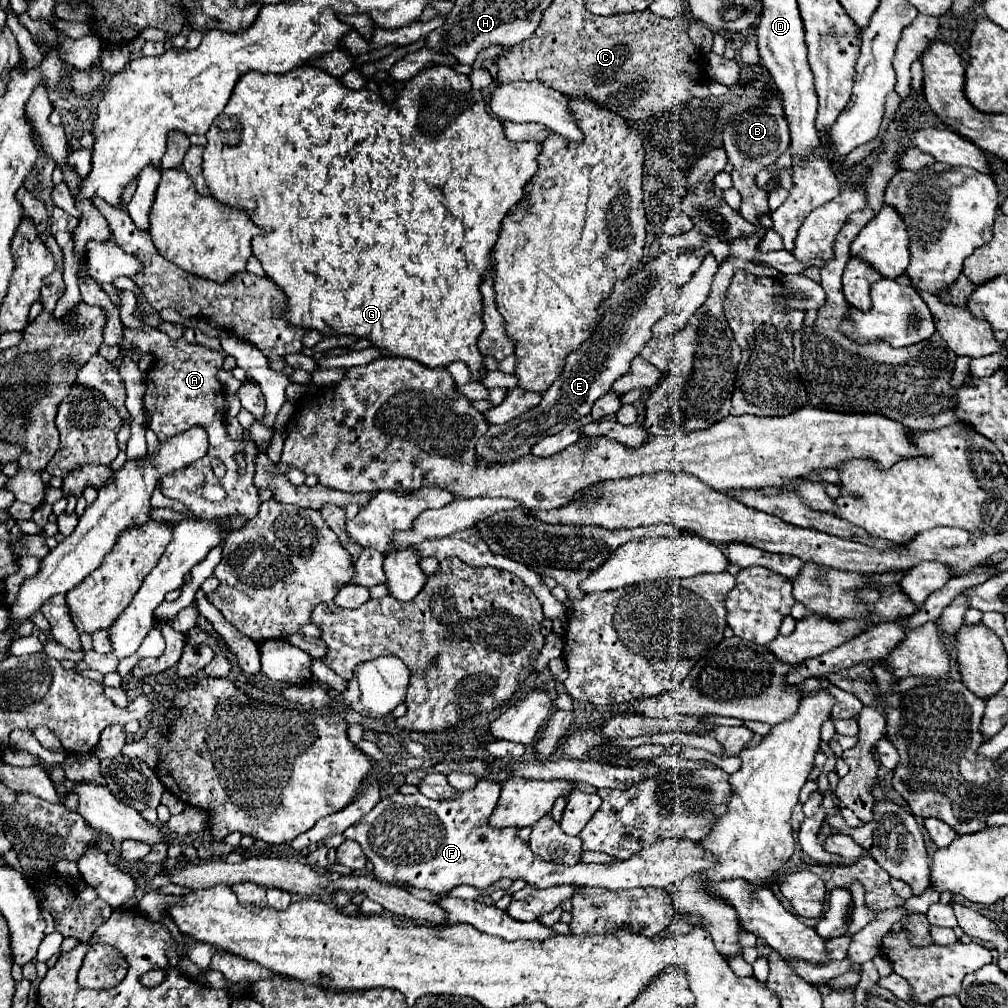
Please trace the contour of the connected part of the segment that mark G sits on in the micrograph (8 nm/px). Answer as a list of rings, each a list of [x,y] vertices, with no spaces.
[[[307,65],[297,67],[291,73],[285,73],[285,75],[261,75],[259,72],[252,71],[243,75],[235,85],[229,103],[225,105],[223,113],[219,117],[215,117],[211,129],[207,131],[207,139],[209,139],[209,143],[207,143],[205,153],[203,153],[203,173],[205,173],[207,185],[209,185],[211,197],[217,199],[217,201],[227,203],[231,209],[243,209],[251,217],[253,223],[257,223],[261,227],[271,227],[273,229],[269,235],[253,239],[253,257],[259,259],[259,263],[261,263],[261,267],[265,271],[265,277],[275,281],[279,285],[279,289],[283,289],[283,293],[287,297],[287,309],[283,311],[283,317],[287,317],[287,321],[291,321],[293,325],[315,329],[315,331],[319,331],[325,337],[331,337],[331,335],[335,335],[335,337],[337,335],[353,335],[357,339],[367,339],[369,337],[371,345],[375,349],[379,349],[383,357],[407,357],[407,359],[419,361],[425,367],[433,367],[433,369],[435,367],[447,367],[453,361],[463,361],[469,367],[471,379],[475,379],[475,381],[483,379],[485,365],[483,365],[483,355],[477,349],[477,341],[479,341],[479,335],[483,331],[483,321],[481,321],[481,315],[483,315],[483,295],[479,291],[479,285],[483,283],[483,273],[487,273],[487,269],[491,269],[491,255],[489,253],[491,253],[491,249],[493,249],[493,245],[495,245],[495,241],[499,237],[501,219],[513,209],[513,205],[517,205],[523,199],[523,195],[525,195],[523,189],[525,189],[527,181],[537,171],[537,155],[539,155],[539,147],[541,145],[537,141],[523,141],[523,143],[507,141],[505,135],[503,135],[501,123],[487,113],[487,103],[485,103],[483,91],[473,91],[471,89],[471,81],[465,75],[459,75],[451,67],[445,67],[445,65],[437,65],[437,67],[431,67],[427,71],[419,71],[411,81],[405,83],[403,91],[397,95],[397,101],[387,105],[387,103],[383,103],[383,99],[377,93],[371,93],[369,89],[361,89],[361,91],[345,89],[345,85],[341,85],[339,79],[335,79],[335,77],[331,77],[331,75],[327,75],[327,73],[319,71],[319,69],[307,67]]]

